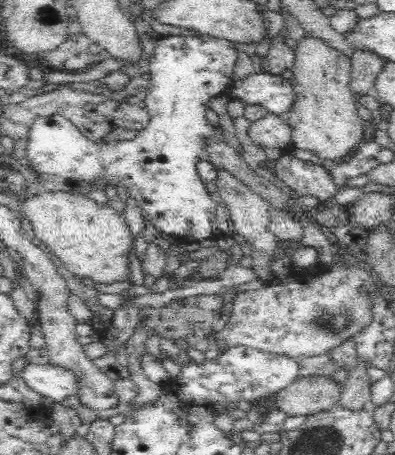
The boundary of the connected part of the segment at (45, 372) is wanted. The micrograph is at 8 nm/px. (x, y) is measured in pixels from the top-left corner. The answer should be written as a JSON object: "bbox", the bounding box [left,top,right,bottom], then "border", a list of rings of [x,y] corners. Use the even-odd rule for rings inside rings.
{"bbox":[16,362,75,402],"border":[[[30,362],[21,367],[16,374],[24,387],[54,402],[59,402],[67,395],[75,395],[72,374],[51,363],[42,365]]]}

